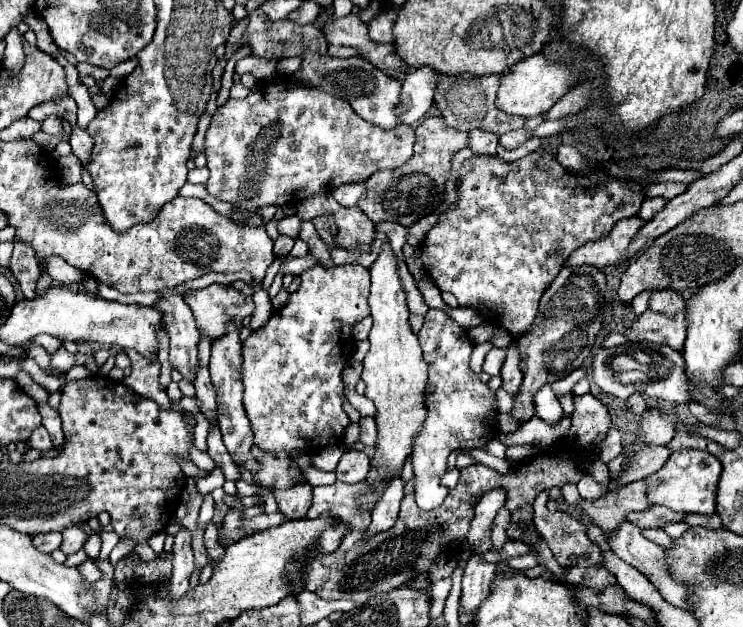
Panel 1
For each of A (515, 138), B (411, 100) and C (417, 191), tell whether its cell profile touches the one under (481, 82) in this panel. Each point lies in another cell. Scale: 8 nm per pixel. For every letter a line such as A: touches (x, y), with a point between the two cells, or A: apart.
A: touches (512, 129)
B: touches (435, 89)
C: touches (451, 126)

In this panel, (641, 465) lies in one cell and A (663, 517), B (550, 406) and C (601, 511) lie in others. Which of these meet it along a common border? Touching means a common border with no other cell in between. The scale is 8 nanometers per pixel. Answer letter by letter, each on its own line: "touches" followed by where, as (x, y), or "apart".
A: apart
B: apart
C: touches (633, 481)

